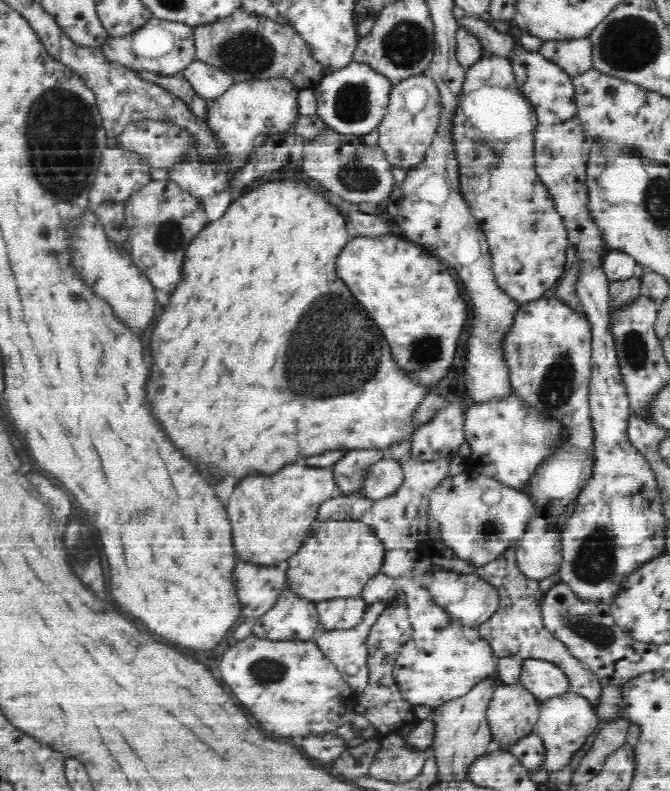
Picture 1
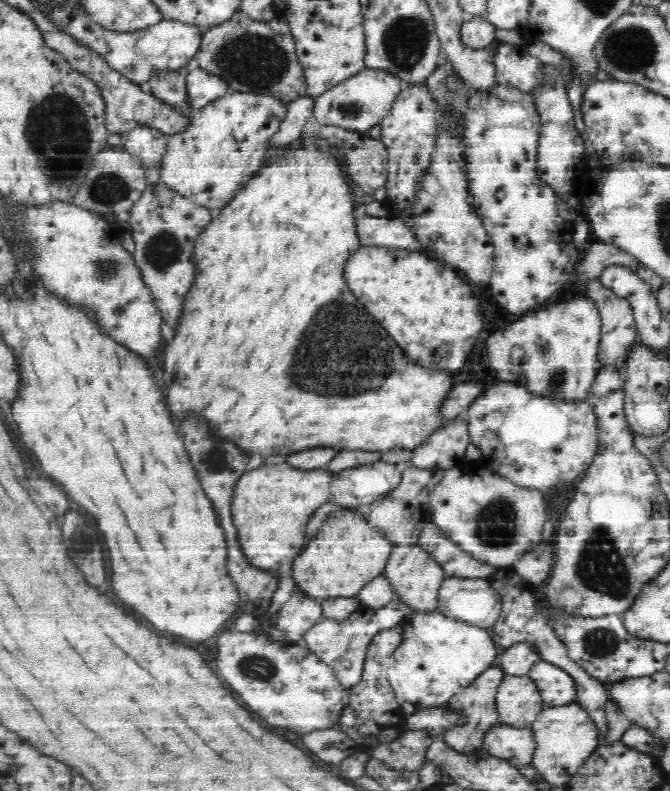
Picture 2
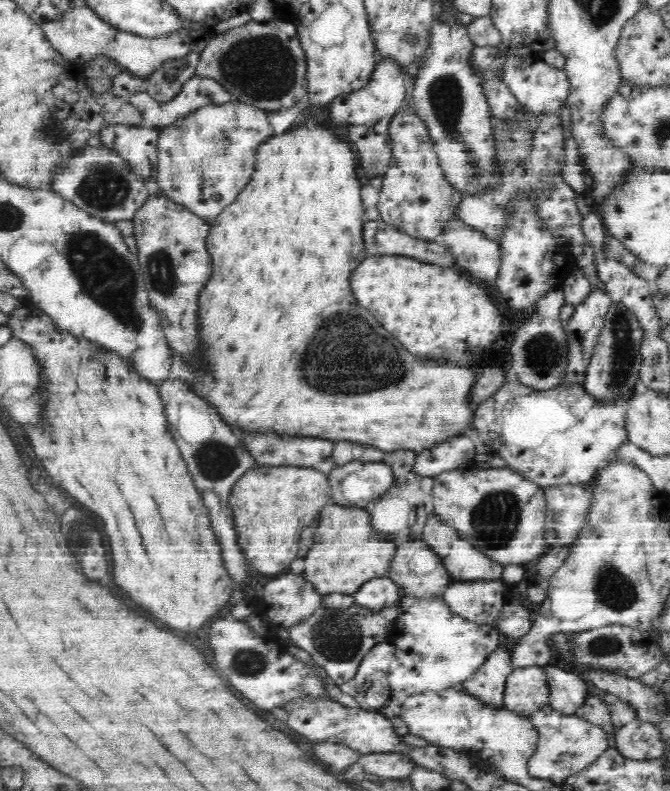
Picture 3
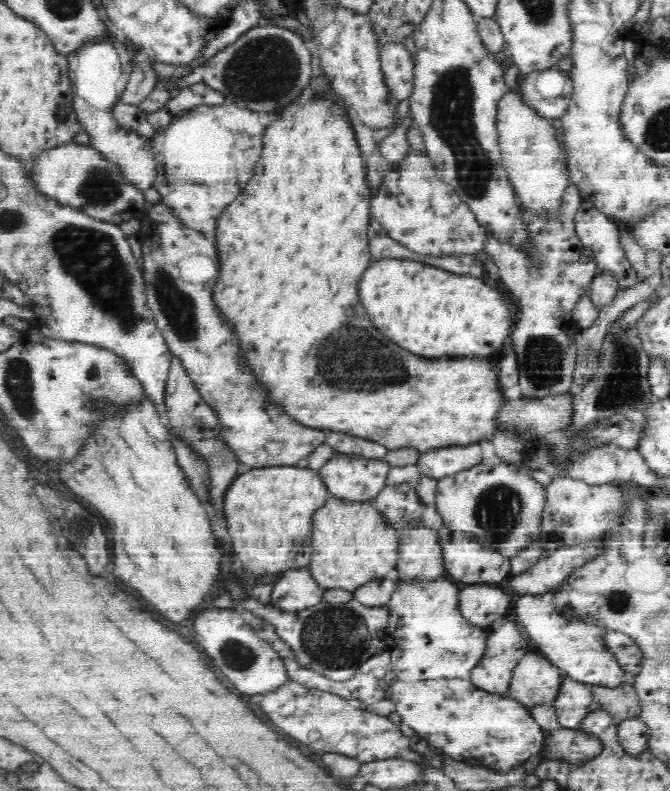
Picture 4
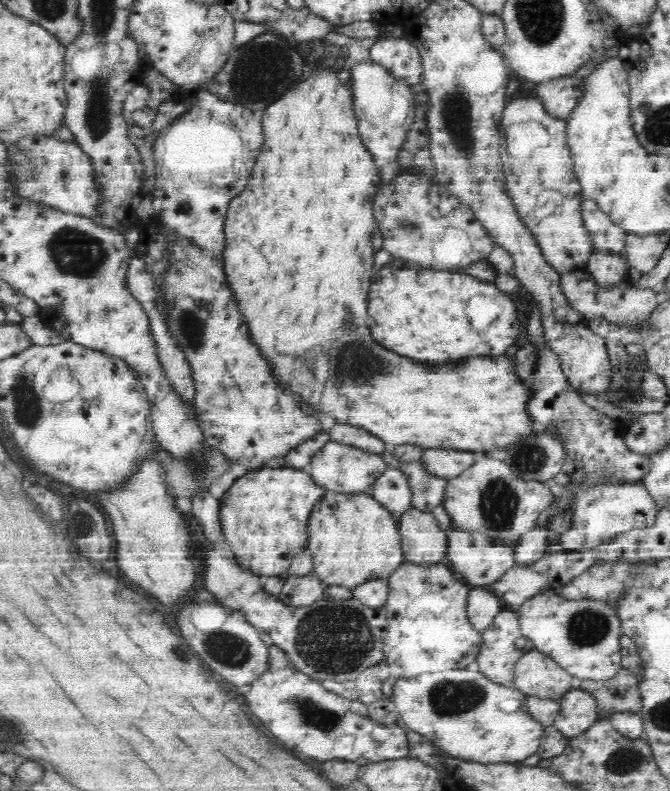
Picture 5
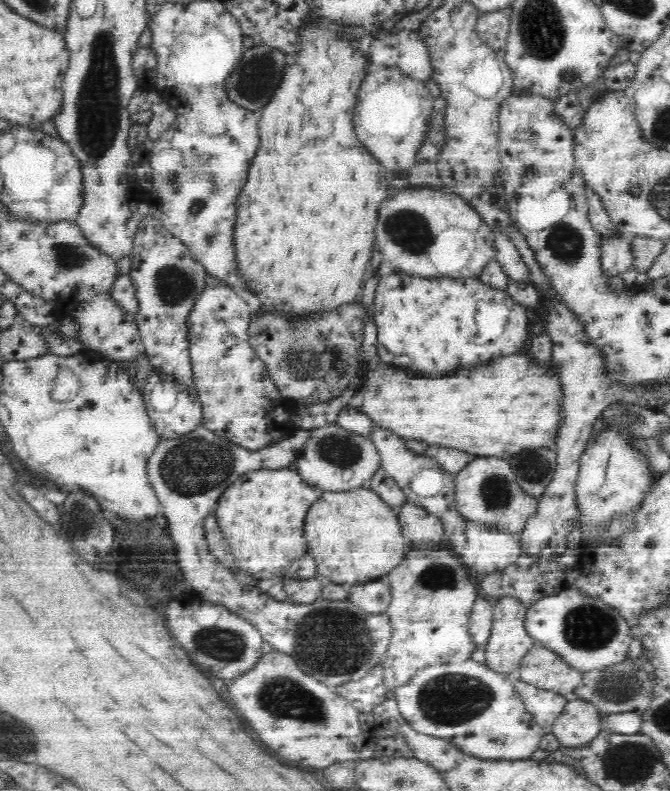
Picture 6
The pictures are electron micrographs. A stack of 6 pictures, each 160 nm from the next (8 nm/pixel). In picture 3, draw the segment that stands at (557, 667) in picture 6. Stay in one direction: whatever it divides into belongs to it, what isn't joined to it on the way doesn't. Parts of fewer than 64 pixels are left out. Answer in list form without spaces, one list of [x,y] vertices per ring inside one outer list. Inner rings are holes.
[[[546,665],[516,668],[507,680],[504,706],[531,717],[549,704],[550,689]]]

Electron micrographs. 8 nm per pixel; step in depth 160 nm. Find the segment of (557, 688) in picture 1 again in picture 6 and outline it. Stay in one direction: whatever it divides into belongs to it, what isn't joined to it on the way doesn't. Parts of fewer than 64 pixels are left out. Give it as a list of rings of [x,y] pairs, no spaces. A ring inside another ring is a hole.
[[[571,697],[564,712],[552,723],[549,736],[558,739],[560,747],[580,750],[588,747],[603,730],[602,714],[592,704]]]

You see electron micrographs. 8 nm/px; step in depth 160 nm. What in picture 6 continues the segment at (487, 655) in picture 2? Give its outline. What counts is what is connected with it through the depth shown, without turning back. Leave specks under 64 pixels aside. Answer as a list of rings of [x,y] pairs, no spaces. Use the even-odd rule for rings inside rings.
[[[443,539],[438,543],[431,543],[430,547],[410,547],[400,564],[388,573],[393,597],[386,613],[391,618],[393,635],[382,662],[387,698],[393,697],[395,690],[406,684],[416,669],[426,664],[438,664],[440,661],[456,662],[475,656],[474,645],[468,637],[468,620],[474,603],[480,596],[480,590],[476,590],[478,586],[472,580],[474,578],[468,566],[453,553],[449,543]]]

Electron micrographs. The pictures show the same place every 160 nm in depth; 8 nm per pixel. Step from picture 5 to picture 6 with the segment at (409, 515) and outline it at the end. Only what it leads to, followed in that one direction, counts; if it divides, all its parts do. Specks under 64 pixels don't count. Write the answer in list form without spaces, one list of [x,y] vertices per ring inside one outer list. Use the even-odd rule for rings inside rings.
[[[407,500],[397,511],[403,537],[410,547],[430,547],[443,539],[445,530],[435,514]]]

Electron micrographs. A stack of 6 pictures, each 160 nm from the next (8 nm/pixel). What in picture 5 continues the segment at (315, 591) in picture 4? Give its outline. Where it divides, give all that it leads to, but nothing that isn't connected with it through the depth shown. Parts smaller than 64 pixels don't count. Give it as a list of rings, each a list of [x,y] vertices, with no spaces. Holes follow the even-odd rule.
[[[314,576],[289,577],[278,598],[288,606],[308,606],[324,597],[326,584]]]

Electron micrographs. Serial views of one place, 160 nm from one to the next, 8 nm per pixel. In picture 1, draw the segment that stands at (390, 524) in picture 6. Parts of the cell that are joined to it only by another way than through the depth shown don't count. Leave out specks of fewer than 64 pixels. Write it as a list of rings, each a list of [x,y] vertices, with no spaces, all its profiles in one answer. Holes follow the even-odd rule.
[[[349,520],[322,522],[308,538],[308,542],[298,550],[298,554],[288,560],[288,586],[296,594],[316,602],[361,596],[360,592],[366,582],[380,572],[387,551],[386,545],[376,536],[372,526],[361,520]]]

